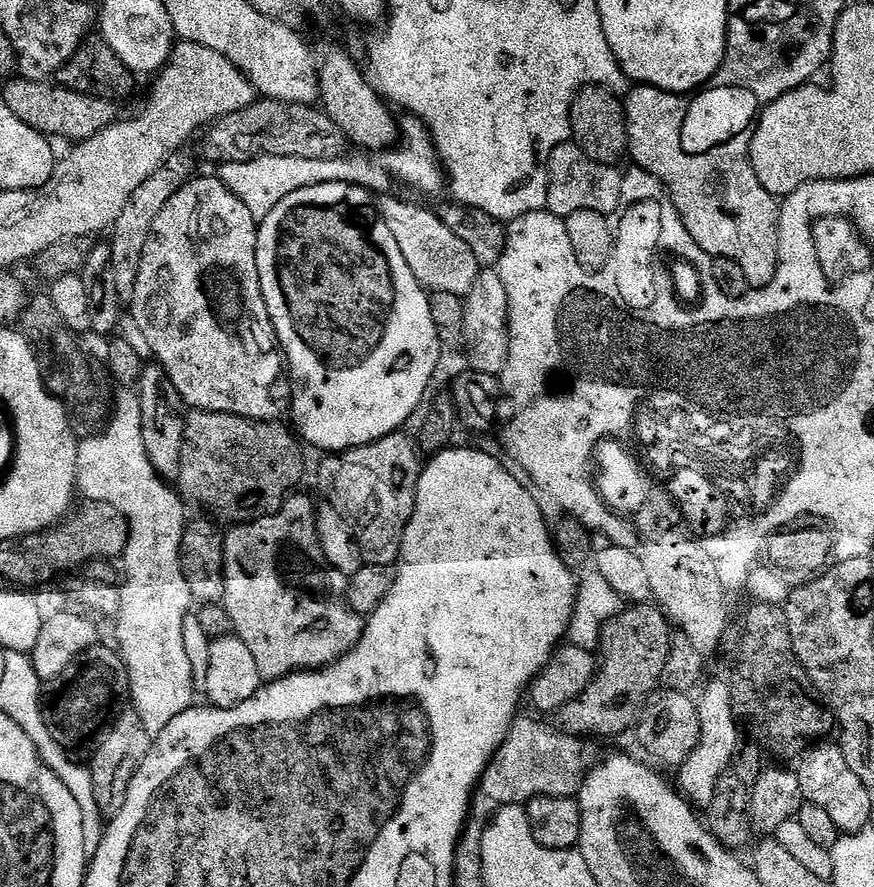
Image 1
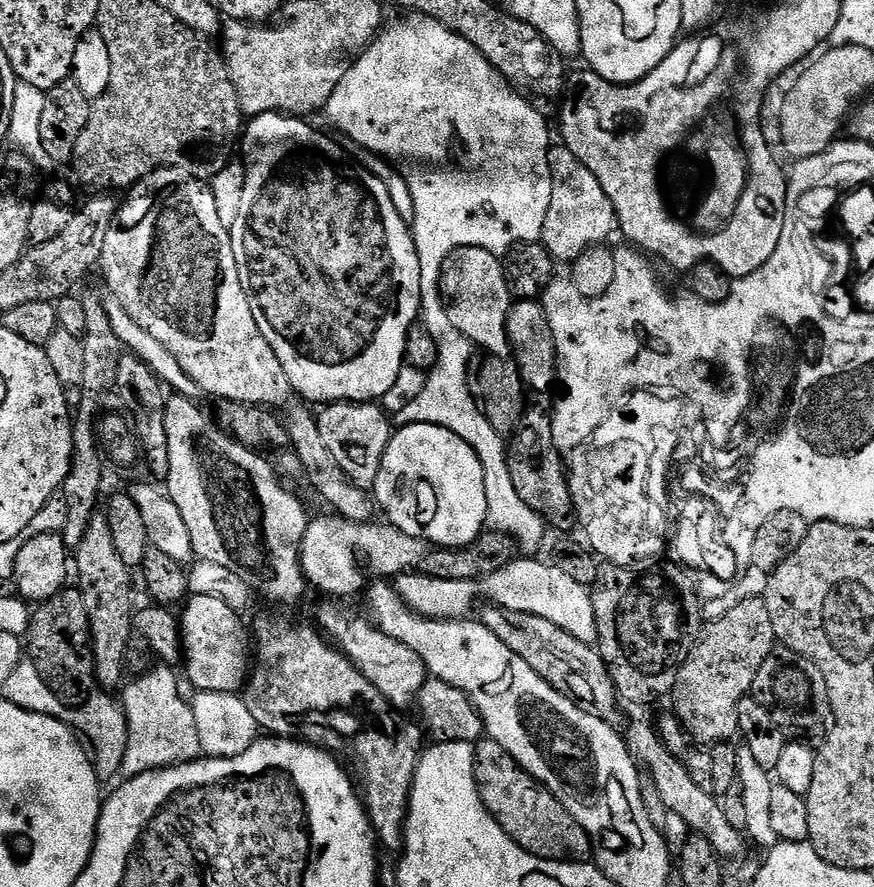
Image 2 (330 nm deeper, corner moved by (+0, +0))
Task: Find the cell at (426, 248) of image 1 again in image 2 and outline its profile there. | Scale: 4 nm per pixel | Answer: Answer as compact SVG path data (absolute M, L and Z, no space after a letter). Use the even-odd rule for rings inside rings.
M459 248L448 257L440 275L440 290L446 301L448 317L458 330L481 353L511 357L512 343L508 340L508 312L514 297L508 288L501 257L481 248Z

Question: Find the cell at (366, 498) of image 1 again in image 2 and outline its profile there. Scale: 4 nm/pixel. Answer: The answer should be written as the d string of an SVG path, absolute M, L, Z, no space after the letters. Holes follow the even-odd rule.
M341 402L321 407L316 416L318 430L322 434L322 439L326 441L326 446L330 446L330 454L334 454L338 466L346 470L349 478L365 490L375 485L382 466L382 458L386 454L386 446L392 441L394 431L393 421L380 407L381 405L376 402L367 404Z

